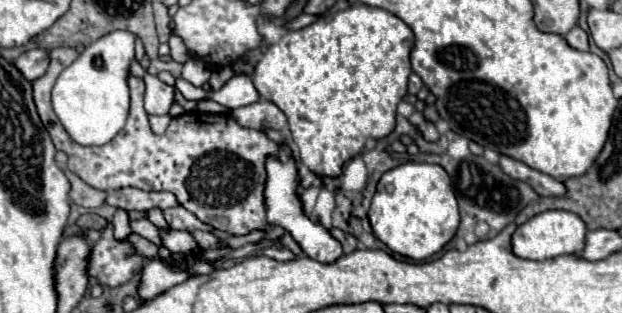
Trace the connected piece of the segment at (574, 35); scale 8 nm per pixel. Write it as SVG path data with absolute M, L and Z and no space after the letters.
M574 27L570 29L566 35L564 35L566 43L578 51L588 51L588 35L580 29L580 27Z

